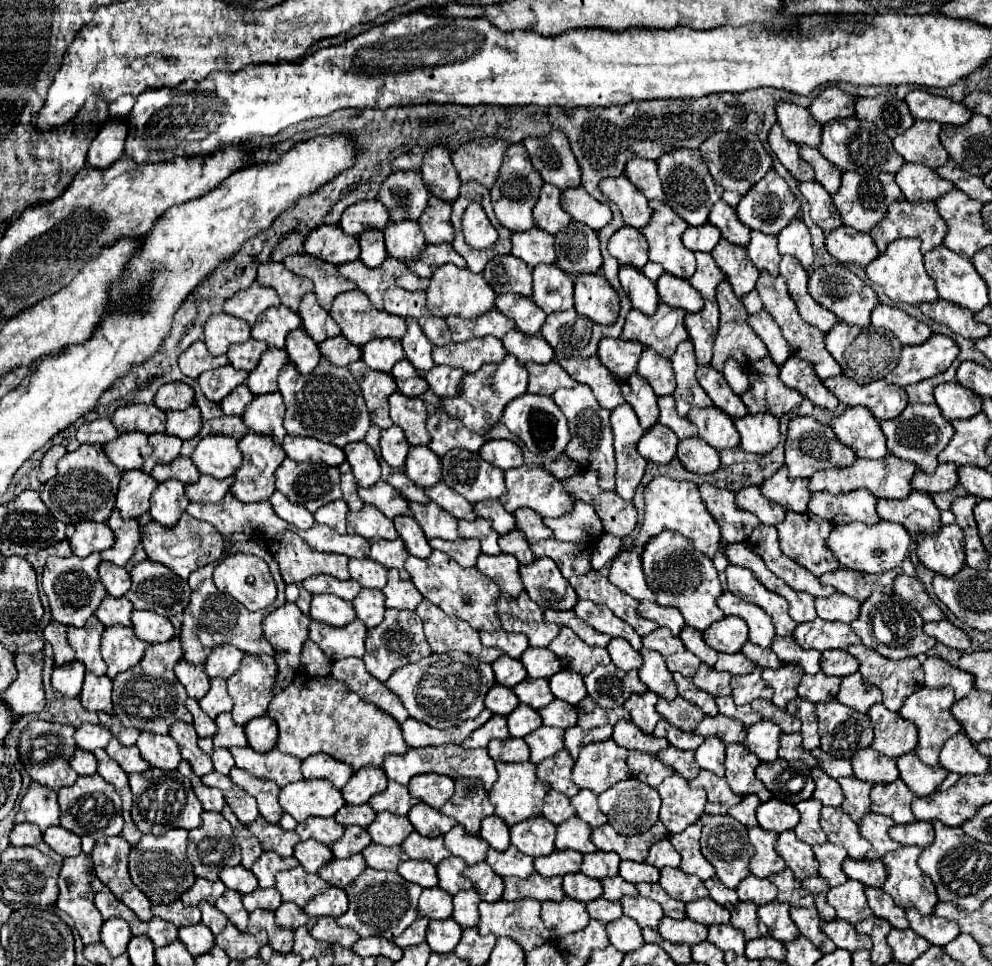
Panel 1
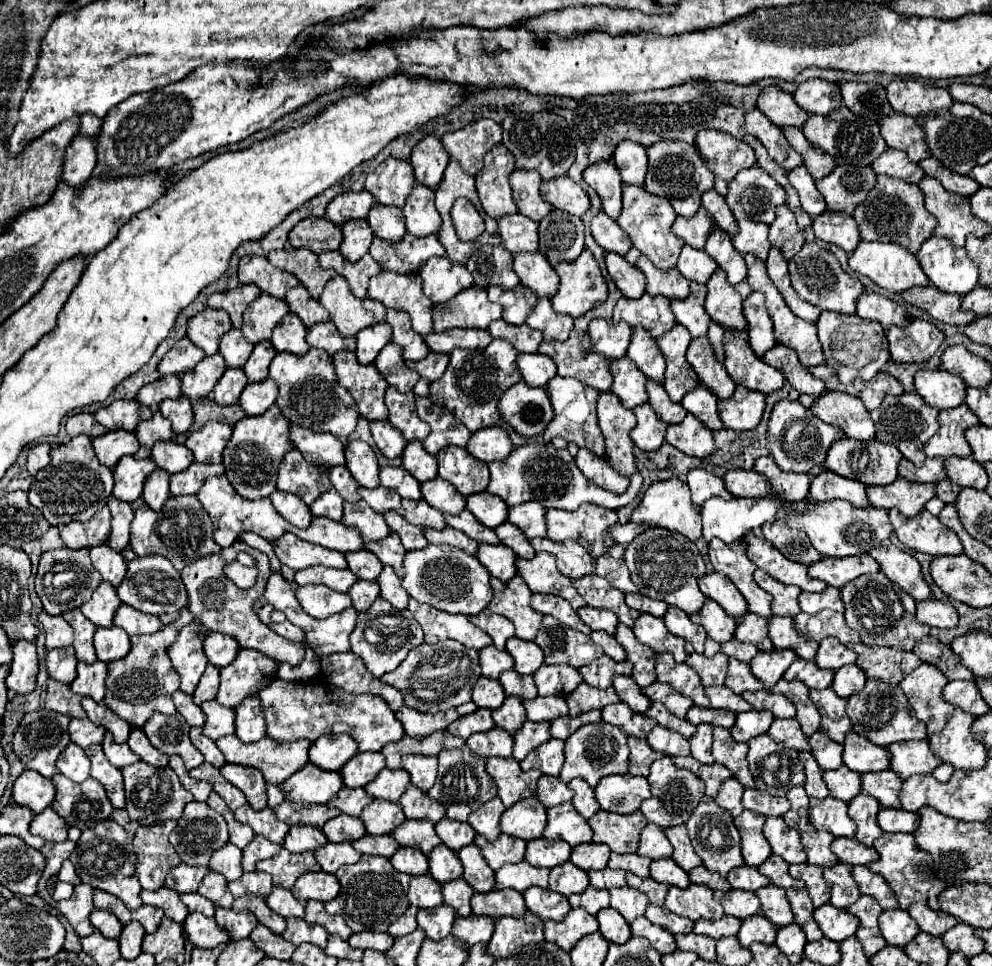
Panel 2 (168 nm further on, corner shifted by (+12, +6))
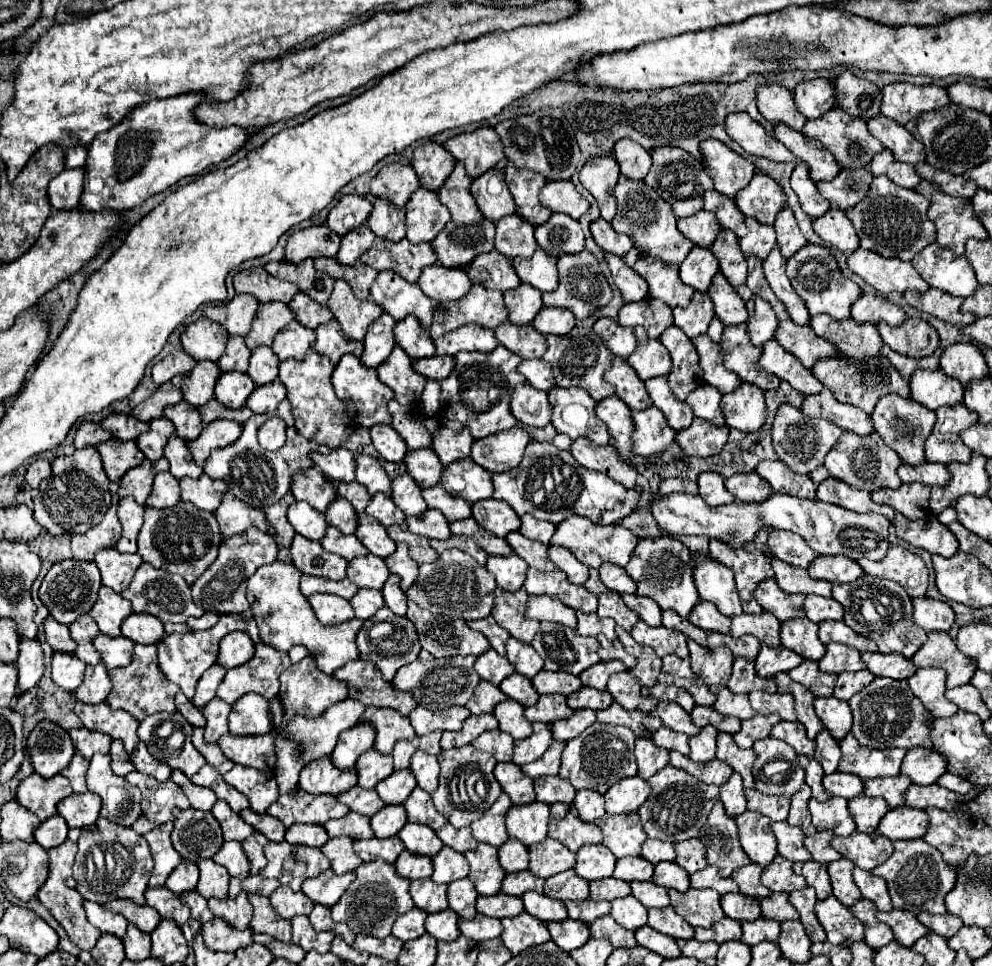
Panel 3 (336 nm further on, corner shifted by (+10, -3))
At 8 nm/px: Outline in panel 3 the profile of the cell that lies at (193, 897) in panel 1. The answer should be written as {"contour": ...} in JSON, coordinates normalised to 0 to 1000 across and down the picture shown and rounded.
{"contour":[[[183,892],[175,901],[175,905],[171,905],[167,911],[167,919],[171,919],[175,925],[192,923],[198,919],[198,915],[200,915],[200,896],[196,892]]]}

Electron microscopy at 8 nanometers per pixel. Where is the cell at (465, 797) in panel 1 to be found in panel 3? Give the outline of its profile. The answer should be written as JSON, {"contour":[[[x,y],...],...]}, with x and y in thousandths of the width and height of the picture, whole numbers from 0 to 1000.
{"contour":[[[466,772],[458,776],[446,776],[442,781],[444,789],[444,812],[442,818],[435,822],[440,839],[450,845],[450,849],[458,857],[468,857],[476,849],[480,849],[490,836],[494,836],[506,822],[506,814],[498,805],[496,797],[500,793],[498,783],[490,778],[482,778],[478,772]]]}

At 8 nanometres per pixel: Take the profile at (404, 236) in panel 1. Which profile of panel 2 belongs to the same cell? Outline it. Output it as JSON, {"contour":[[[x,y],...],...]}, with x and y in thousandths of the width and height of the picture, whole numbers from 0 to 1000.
{"contour":[[[377,210],[375,218],[371,220],[371,231],[377,243],[389,249],[401,249],[409,241],[407,223],[401,214],[387,214],[383,210]]]}

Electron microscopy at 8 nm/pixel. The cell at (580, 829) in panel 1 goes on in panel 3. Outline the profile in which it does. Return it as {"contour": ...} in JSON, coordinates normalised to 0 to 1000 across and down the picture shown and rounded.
{"contour":[[[558,832],[554,834],[552,867],[567,872],[575,882],[583,882],[589,874],[605,874],[607,861],[601,853],[587,851],[579,834]]]}

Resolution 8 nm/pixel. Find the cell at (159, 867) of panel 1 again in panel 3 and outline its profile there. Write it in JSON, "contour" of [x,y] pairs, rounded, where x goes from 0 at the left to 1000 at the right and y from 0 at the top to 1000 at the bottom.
{"contour":[[[167,851],[163,855],[157,855],[155,859],[151,859],[149,863],[145,863],[145,870],[151,876],[151,884],[155,888],[155,901],[151,905],[151,919],[161,919],[165,917],[167,909],[179,899],[179,894],[183,892],[183,888],[179,886],[179,882],[175,880],[173,872],[171,872],[171,863],[173,863],[175,853]]]}

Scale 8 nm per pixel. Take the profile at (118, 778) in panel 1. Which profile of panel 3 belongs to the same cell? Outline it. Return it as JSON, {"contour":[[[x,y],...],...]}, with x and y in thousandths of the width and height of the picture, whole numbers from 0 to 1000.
{"contour":[[[95,781],[87,801],[89,818],[103,826],[101,845],[115,849],[119,855],[133,855],[141,841],[141,818],[117,803],[111,795],[109,781]]]}

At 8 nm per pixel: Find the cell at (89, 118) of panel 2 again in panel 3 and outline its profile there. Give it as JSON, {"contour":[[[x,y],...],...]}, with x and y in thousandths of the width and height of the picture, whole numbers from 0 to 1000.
{"contour":[[[77,149],[77,151],[71,151],[69,155],[67,155],[67,174],[79,174],[79,172],[83,172],[85,168],[87,168],[87,151],[83,149]]]}

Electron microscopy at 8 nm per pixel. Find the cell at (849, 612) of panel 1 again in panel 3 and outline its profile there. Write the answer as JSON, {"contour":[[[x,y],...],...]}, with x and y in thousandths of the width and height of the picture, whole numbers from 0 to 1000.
{"contour":[[[815,615],[810,621],[810,634],[815,642],[829,644],[829,642],[849,642],[851,629],[841,619],[829,619],[823,615]]]}

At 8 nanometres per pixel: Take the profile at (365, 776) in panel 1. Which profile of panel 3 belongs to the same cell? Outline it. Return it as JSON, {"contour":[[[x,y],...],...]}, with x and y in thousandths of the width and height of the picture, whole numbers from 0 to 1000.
{"contour":[[[377,776],[367,778],[359,789],[359,801],[361,801],[361,814],[363,816],[379,816],[383,807],[393,803],[397,799],[393,783],[381,783]]]}

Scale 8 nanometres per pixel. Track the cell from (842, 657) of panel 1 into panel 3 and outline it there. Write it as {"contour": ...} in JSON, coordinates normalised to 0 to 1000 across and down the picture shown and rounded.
{"contour":[[[839,665],[833,669],[833,677],[825,687],[827,687],[827,694],[835,696],[835,698],[865,696],[865,694],[873,692],[873,687],[869,687],[869,683],[867,683],[865,673],[845,667],[845,665]]]}

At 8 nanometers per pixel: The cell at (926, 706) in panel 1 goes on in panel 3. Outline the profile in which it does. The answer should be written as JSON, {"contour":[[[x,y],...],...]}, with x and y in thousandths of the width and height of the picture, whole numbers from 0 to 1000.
{"contour":[[[925,692],[923,698],[915,704],[915,710],[921,720],[942,743],[958,743],[966,737],[966,731],[952,720],[952,706],[954,696],[950,696],[950,692]]]}

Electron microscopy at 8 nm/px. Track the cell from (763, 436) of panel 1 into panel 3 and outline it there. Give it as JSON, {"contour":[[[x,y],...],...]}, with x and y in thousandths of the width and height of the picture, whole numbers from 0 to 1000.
{"contour":[[[746,398],[738,408],[730,408],[726,422],[732,441],[746,447],[762,447],[772,437],[770,406],[758,398]]]}

